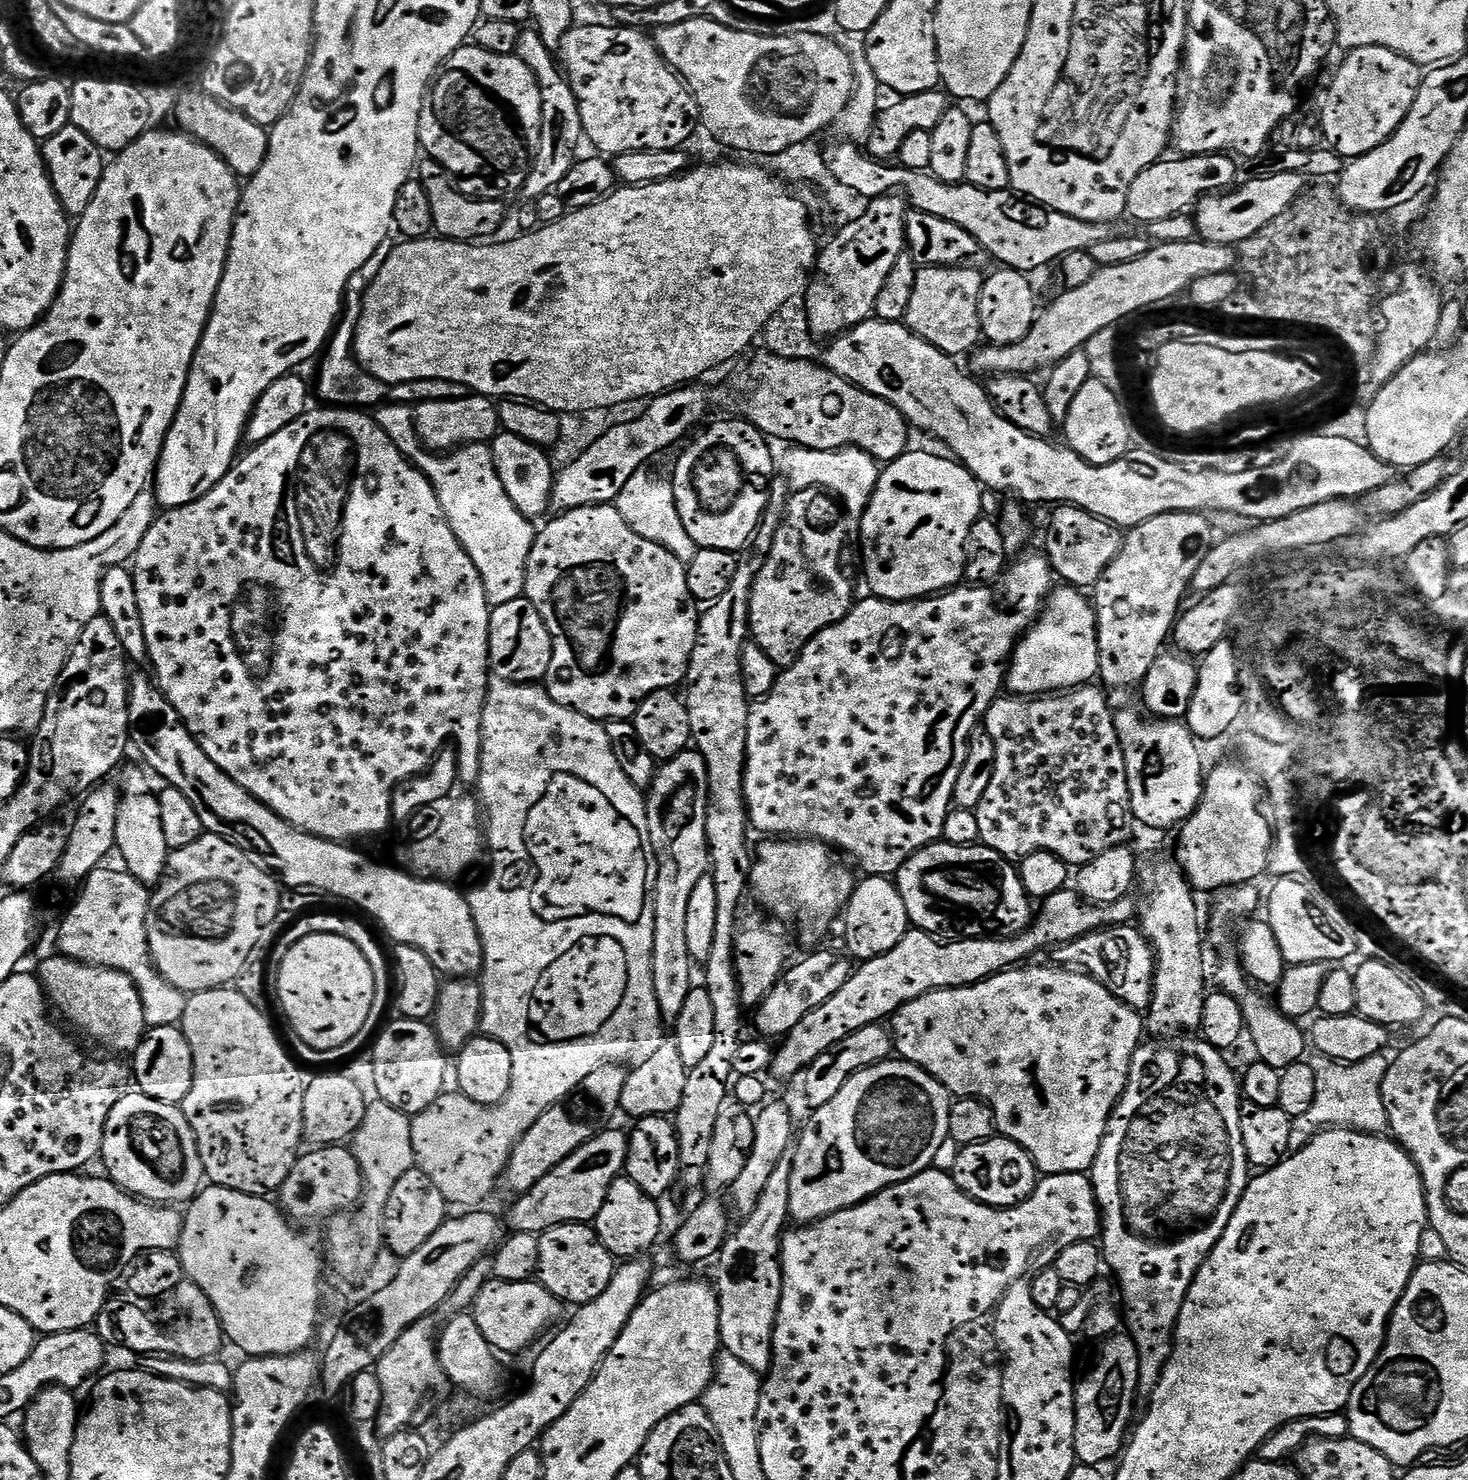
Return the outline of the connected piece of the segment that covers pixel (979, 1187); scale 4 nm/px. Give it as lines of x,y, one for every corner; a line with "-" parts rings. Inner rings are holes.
993,1138
981,1144
965,1144
951,1170
954,1182
971,1198
991,1208
1013,1208
1036,1189
1036,1164
1022,1146
1012,1140

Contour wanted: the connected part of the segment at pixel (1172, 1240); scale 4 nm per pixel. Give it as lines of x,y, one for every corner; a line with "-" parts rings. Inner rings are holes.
1184,1038
1180,1042
1180,1048
1184,1052
1179,1052
1176,1048
1147,1048
1147,1046
1136,1049
1134,1058
1130,1062
1128,1085
1116,1103
1112,1117
1108,1120
1108,1133
1104,1135
1096,1161
1092,1163
1090,1169
1092,1189
1096,1192
1096,1204
1100,1207
1102,1260
1107,1271
1109,1268
1116,1275
1117,1282
1120,1283
1120,1296
1124,1299
1122,1320
1126,1325
1127,1335
1131,1336
1136,1344
1138,1366
1140,1367
1138,1388
1144,1394
1151,1394
1160,1380
1162,1370
1172,1353
1176,1319
1182,1310
1182,1302
1186,1298
1202,1262
1208,1257
1210,1250
1214,1250
1218,1238
1222,1238
1250,1179
1250,1165
1246,1158
1246,1150
1242,1146
1242,1126
1240,1125
1242,1084
1237,1073
1235,1076
1231,1066
1224,1061
1225,1053
1219,1048
1210,1046
1203,1038

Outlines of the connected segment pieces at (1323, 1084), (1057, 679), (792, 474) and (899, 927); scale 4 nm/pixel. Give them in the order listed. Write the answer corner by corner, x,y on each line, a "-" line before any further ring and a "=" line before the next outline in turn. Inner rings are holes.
1316,1054
1310,1063
1316,1075
1314,1106
1295,1117
1290,1130
1290,1149
1304,1148
1320,1132
1329,1128
1350,1128
1353,1132
1384,1134
1389,1131
1386,1106
1382,1102
1382,1078
1390,1063
1387,1055
1366,1058
1362,1062
1343,1064
=
1060,586
1048,597
1039,620
1024,633
1006,669
1006,688
1011,695
1039,698
1059,694
1074,688
1091,685
1100,675
1098,666
1098,634
1096,633
1096,610
1091,599
1083,591
1071,586
=
799,446
787,449
782,460
782,476
792,490
819,488
838,498
849,513
863,514
874,490
878,486
881,465
861,448
839,448
838,450
809,450
-
788,479
788,480
787,480
-
852,511
852,512
851,512
=
865,875
863,879
857,883
847,908
842,912
844,944
848,947
846,952
856,962
878,958
894,950
894,946
898,946
898,942
902,942
904,935
910,931
906,902
902,902
902,894
895,883
886,876

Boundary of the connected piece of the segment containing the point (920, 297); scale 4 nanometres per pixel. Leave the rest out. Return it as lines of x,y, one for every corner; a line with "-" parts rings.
976,266
921,267
914,278
914,295
910,298
910,306
906,306
903,323
911,332
918,334
918,338
930,342
930,346
950,357
960,358
963,352
971,353
982,340
978,298
982,294
985,273
980,271

